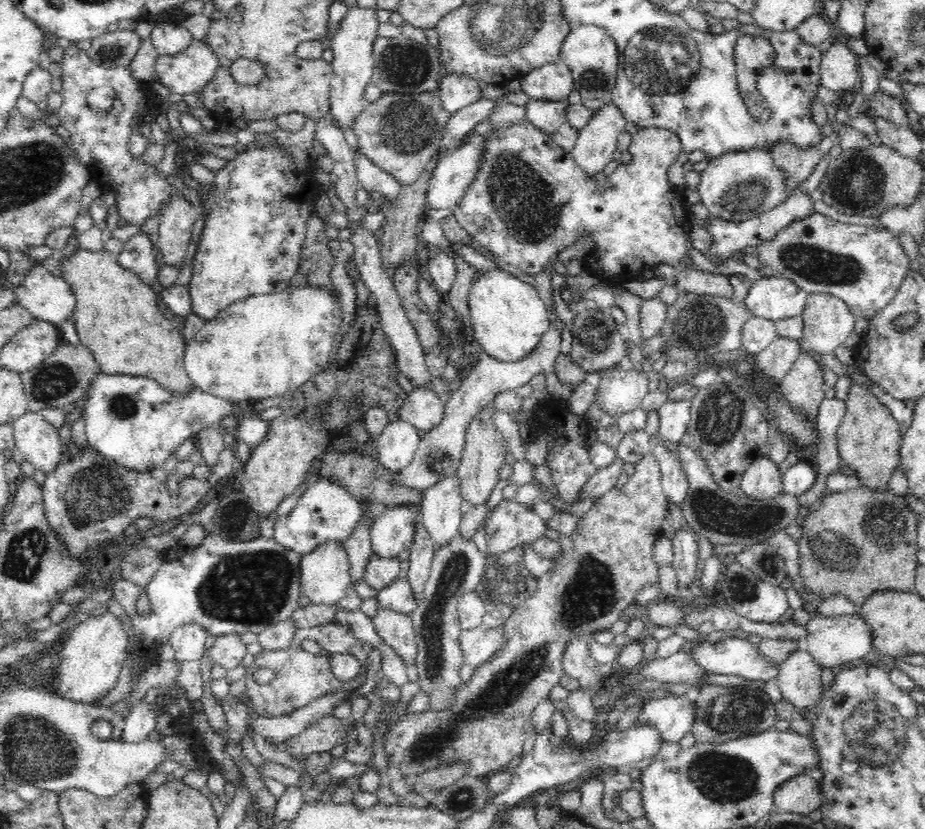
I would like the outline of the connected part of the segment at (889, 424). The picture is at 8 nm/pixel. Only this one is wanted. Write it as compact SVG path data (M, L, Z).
M853 385L847 399L848 412L837 431L837 451L859 480L861 487L882 493L901 465L902 430L892 412L862 385Z

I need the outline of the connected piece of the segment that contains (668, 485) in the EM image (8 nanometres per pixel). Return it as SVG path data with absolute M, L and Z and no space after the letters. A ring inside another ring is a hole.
M661 442L653 444L651 453L662 465L662 484L667 492L667 498L681 507L687 496L689 484L680 461Z

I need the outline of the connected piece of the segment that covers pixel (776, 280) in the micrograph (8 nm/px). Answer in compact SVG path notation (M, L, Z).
M773 275L752 284L744 305L751 317L764 318L772 322L802 317L808 294L793 284L788 275Z

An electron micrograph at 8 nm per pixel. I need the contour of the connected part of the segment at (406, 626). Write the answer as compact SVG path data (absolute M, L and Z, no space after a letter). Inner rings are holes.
M379 607L373 621L383 642L395 652L406 668L412 668L418 654L412 618Z

